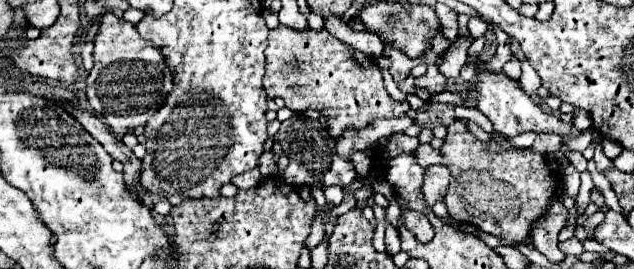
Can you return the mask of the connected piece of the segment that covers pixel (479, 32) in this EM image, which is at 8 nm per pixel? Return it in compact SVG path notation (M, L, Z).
M471 17L469 25L467 25L467 31L469 31L469 37L471 37L471 39L477 39L477 37L483 37L487 29L489 29L489 25L487 25L485 21L477 19L477 17Z

